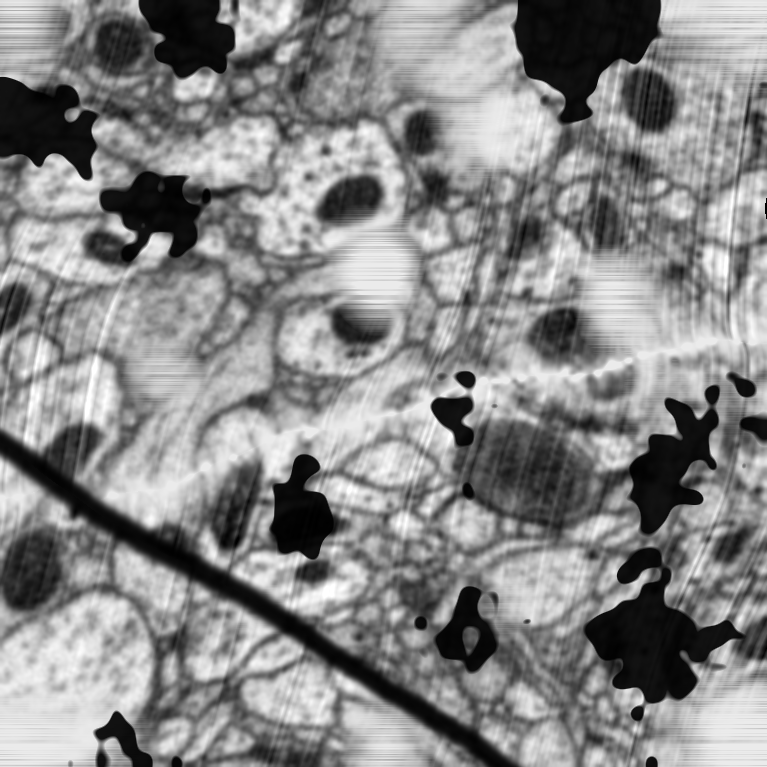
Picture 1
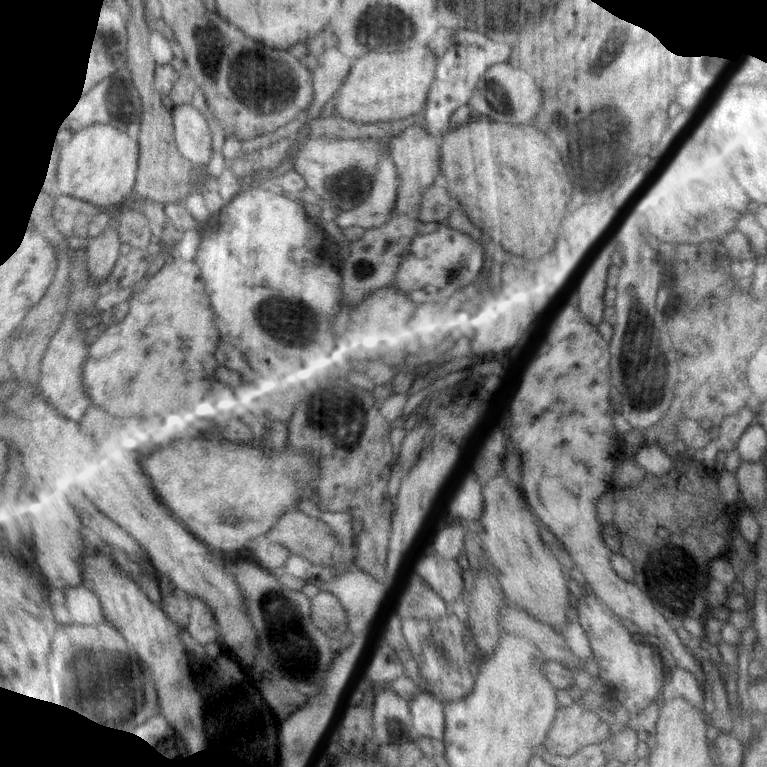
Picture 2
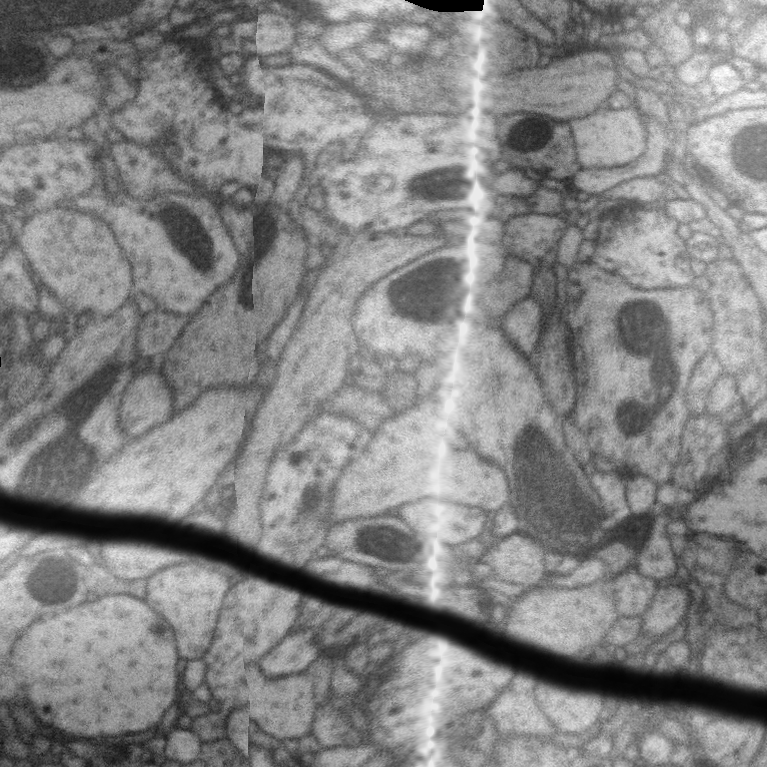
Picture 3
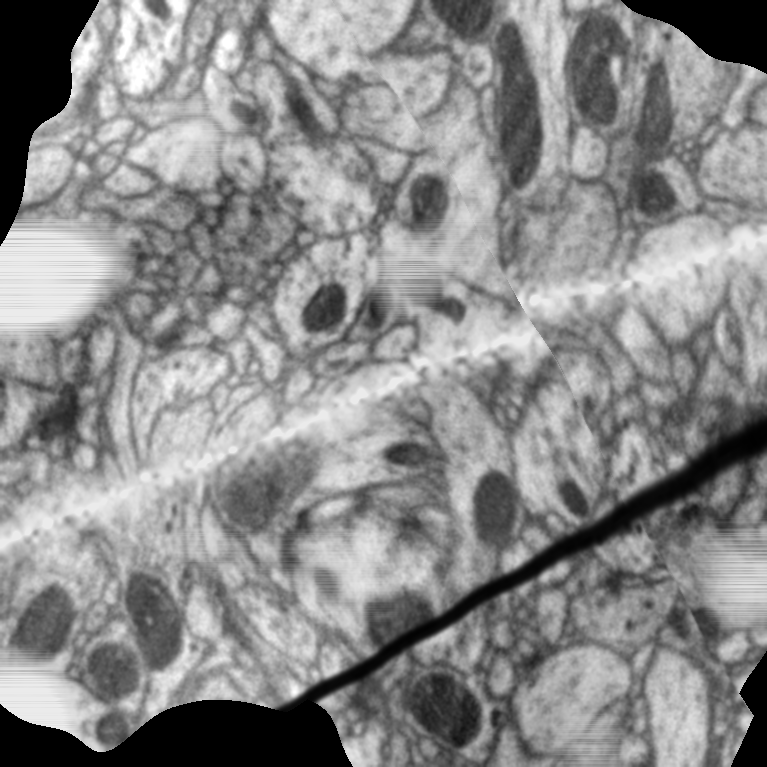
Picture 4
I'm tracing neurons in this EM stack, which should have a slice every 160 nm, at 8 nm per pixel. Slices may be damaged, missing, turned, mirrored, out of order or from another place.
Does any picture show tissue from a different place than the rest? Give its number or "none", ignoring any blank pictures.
none

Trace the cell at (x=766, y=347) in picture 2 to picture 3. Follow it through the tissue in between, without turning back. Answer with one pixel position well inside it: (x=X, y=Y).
(x=267, y=33)

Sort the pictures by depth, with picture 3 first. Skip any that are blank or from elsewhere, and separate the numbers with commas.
3, 1, 4, 2

